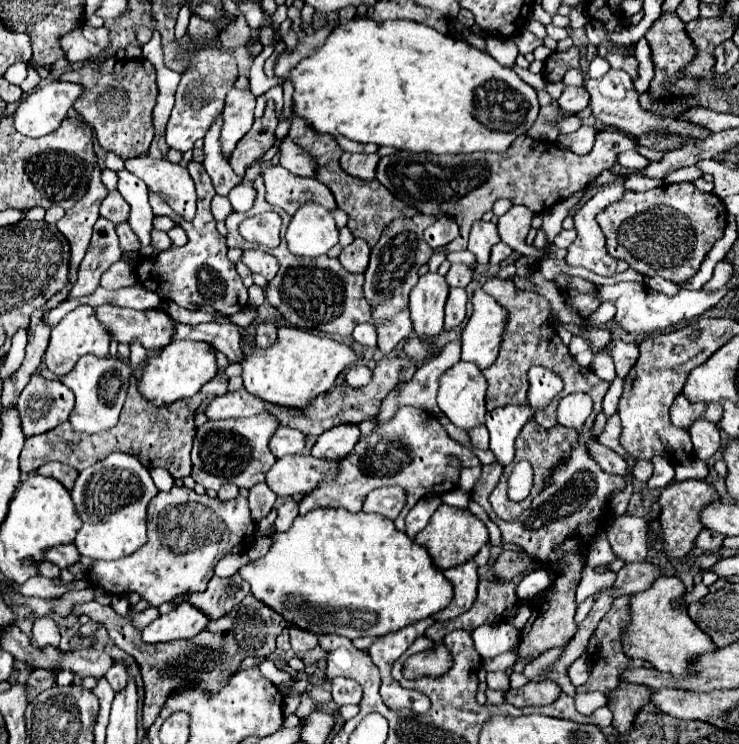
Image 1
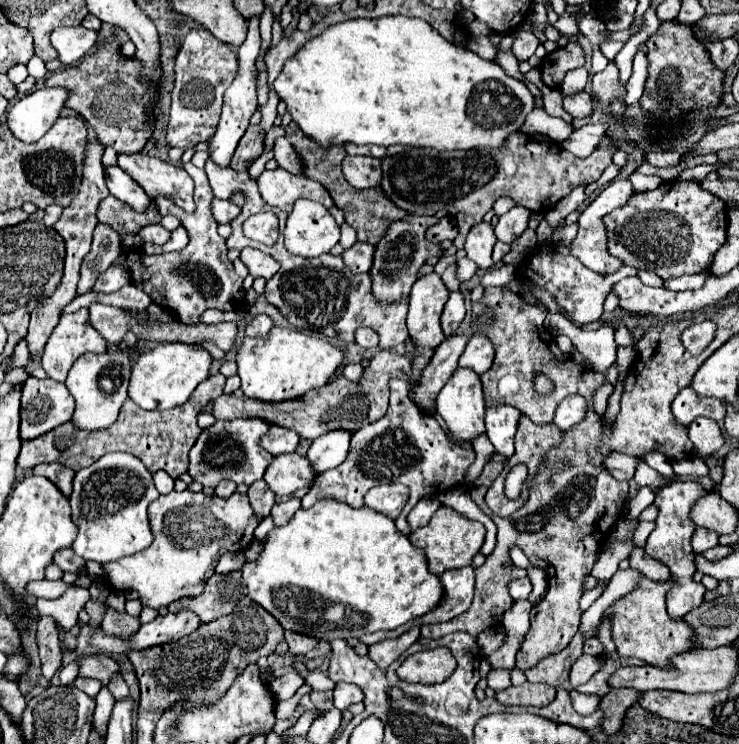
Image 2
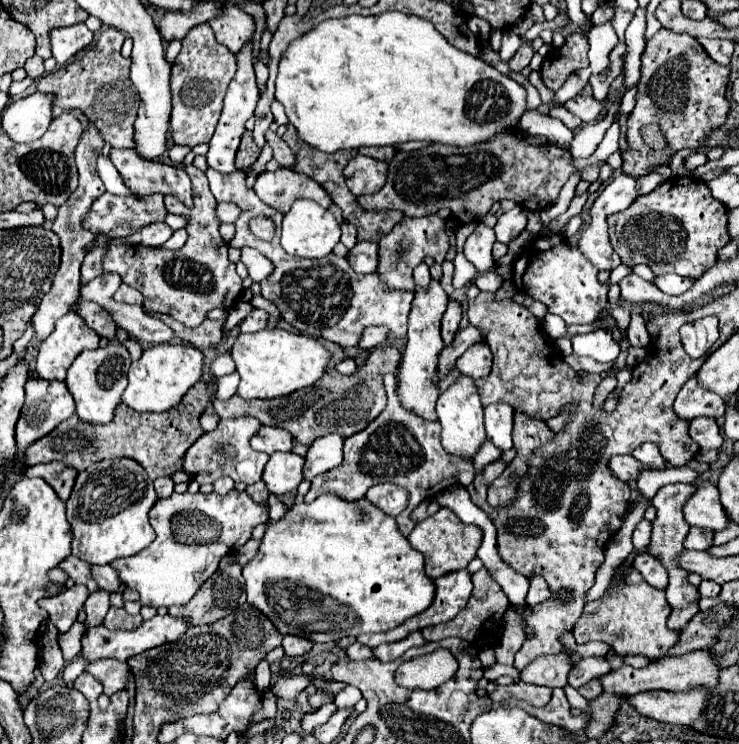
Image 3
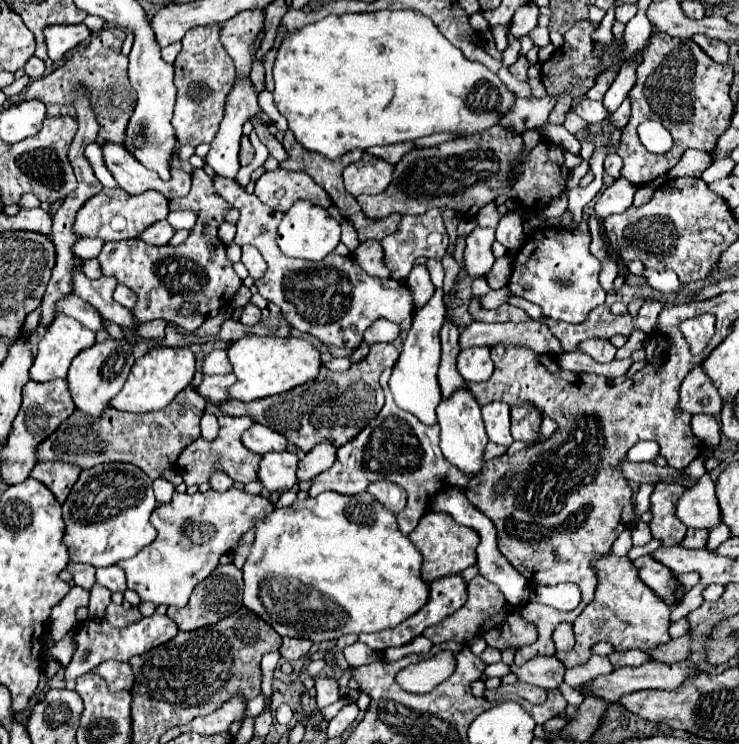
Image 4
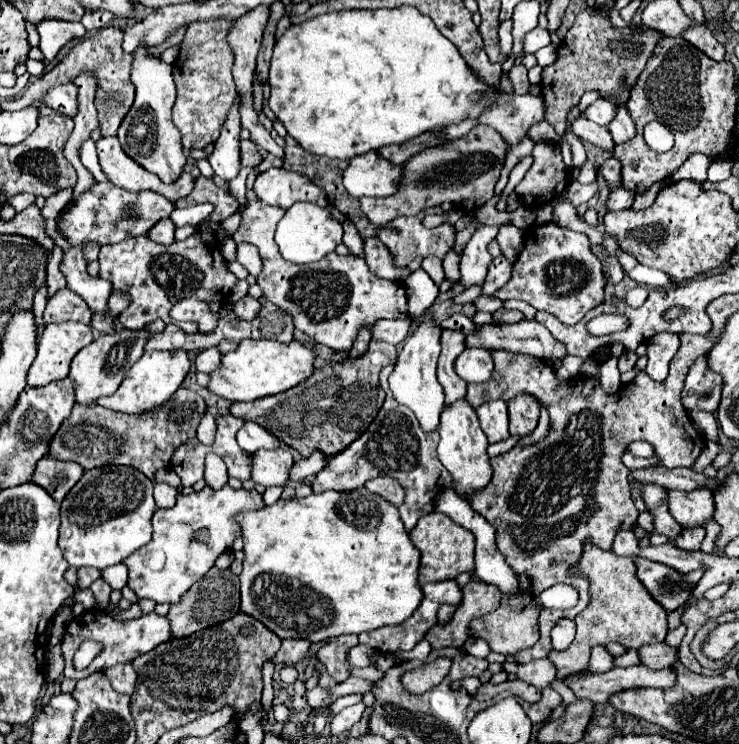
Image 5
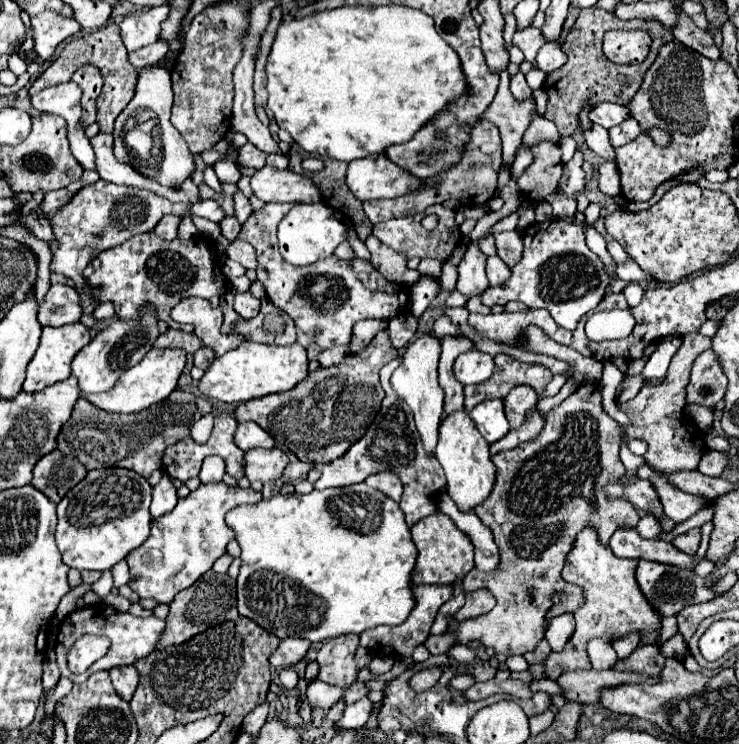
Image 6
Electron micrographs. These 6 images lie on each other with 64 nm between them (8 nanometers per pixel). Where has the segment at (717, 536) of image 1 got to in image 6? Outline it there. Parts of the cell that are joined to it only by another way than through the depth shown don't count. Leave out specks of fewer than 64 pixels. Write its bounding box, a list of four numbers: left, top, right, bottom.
[672,528,702,554]

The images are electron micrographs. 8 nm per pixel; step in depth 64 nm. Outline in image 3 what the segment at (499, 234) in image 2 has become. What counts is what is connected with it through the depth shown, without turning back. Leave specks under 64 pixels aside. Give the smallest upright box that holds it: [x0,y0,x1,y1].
[494,206,528,244]

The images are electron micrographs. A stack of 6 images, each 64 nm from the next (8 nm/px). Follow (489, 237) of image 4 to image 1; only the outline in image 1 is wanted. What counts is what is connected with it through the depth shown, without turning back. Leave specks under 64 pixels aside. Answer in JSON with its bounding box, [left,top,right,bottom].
[468,220,500,264]

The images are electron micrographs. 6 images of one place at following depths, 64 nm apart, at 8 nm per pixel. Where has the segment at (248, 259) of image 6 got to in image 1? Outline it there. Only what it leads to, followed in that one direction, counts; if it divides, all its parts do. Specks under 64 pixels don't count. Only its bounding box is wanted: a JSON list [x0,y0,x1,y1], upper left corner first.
[242,250,278,282]

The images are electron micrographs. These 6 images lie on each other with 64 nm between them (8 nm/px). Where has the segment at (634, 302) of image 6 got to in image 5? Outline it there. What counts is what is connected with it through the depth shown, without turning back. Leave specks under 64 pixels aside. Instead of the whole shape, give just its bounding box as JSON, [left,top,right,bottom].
[626,287,649,308]

